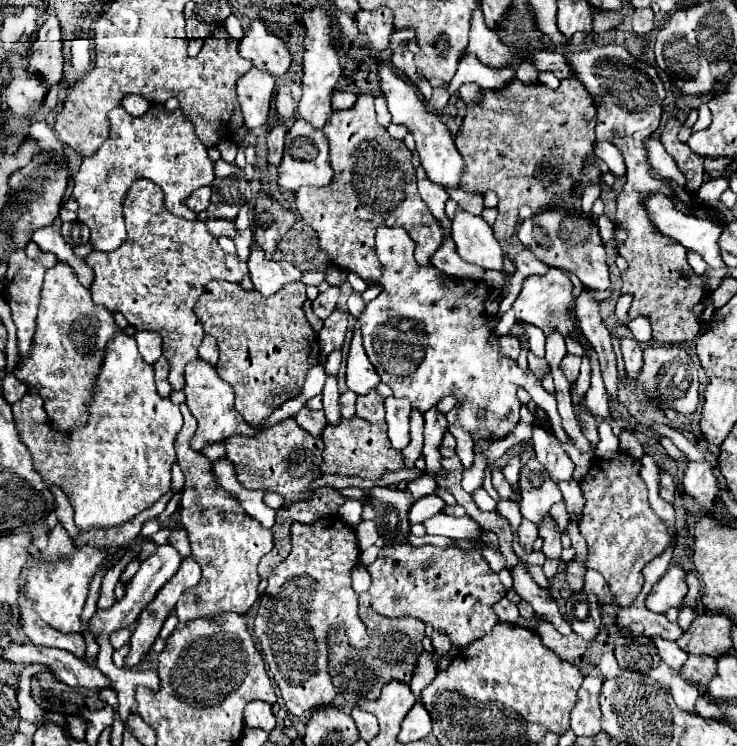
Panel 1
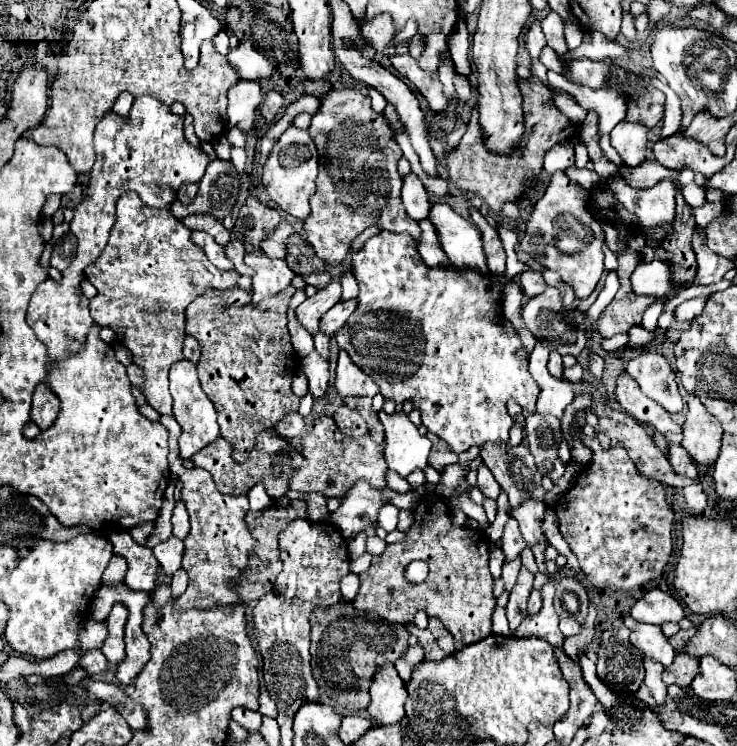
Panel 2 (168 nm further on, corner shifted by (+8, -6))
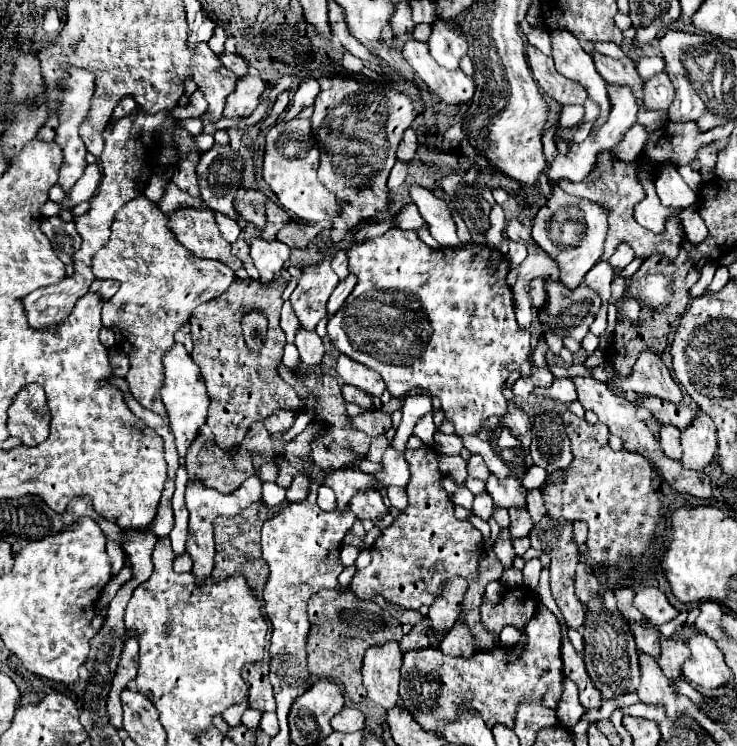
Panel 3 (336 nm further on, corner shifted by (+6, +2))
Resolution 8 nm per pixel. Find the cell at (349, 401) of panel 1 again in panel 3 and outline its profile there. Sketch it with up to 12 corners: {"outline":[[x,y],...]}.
{"outline":[[368,411],[350,417],[354,429],[370,437],[392,427],[390,415]]}

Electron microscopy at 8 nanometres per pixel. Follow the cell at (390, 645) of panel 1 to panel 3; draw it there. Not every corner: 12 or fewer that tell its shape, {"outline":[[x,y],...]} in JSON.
{"outline":[[346,589],[308,601],[308,671],[366,697],[368,647],[402,625]]}

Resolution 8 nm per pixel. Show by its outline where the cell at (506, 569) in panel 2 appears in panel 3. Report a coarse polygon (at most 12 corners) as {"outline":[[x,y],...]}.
{"outline":[[502,531],[494,545],[504,569],[512,567],[516,557],[510,533]]}

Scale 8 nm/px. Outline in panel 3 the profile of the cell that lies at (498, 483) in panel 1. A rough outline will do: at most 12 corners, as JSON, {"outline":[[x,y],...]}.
{"outline":[[482,457],[468,459],[468,475],[476,479],[490,477],[490,469]]}

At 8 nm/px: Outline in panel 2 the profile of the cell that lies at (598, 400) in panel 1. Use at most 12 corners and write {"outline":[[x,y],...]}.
{"outline":[[556,287],[522,309],[530,333],[560,355],[586,347],[584,313]]}

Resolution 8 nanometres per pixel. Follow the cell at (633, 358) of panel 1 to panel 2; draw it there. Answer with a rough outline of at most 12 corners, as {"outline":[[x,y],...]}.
{"outline":[[626,373],[616,379],[616,401],[662,435],[680,435],[676,417],[644,397]]}

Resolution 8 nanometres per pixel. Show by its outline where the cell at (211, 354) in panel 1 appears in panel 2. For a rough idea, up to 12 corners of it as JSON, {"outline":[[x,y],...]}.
{"outline":[[192,335],[184,337],[184,357],[198,363],[200,345]]}

